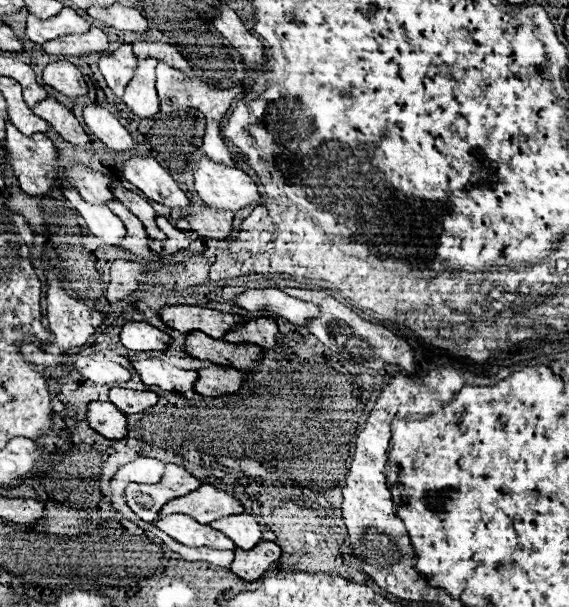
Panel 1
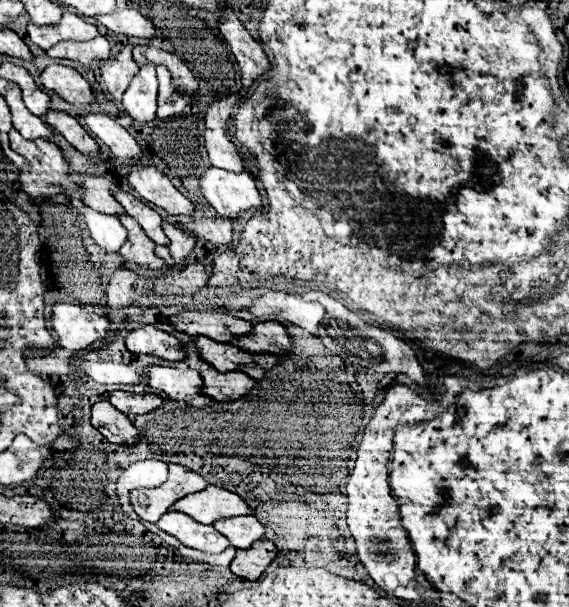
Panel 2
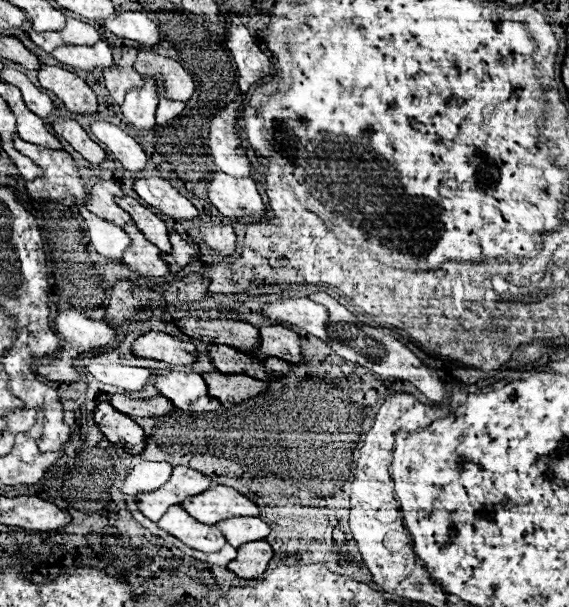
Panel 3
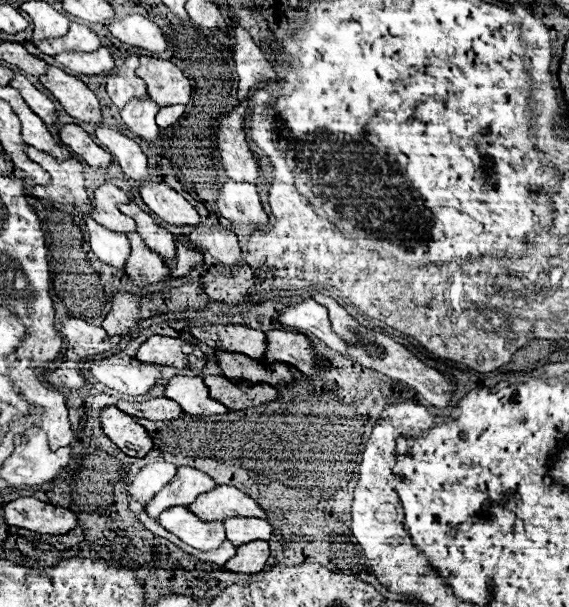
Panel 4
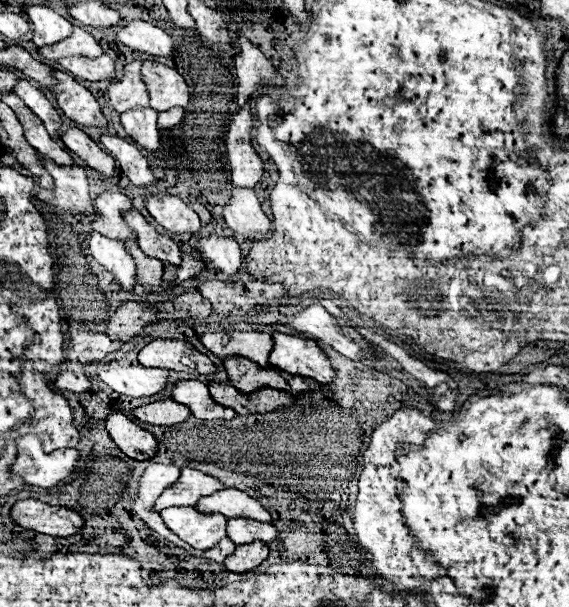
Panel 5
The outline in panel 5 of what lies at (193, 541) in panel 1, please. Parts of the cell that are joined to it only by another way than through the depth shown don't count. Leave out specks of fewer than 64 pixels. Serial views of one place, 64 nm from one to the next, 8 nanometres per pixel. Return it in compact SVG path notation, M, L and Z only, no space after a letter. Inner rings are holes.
M170 506L160 512L164 524L196 550L210 550L226 536L226 518L202 516L192 506Z

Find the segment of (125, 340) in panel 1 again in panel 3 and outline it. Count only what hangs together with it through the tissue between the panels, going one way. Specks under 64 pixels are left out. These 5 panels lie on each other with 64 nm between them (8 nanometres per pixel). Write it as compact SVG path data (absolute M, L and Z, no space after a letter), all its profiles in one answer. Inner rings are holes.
M146 332L132 344L132 354L140 358L152 358L176 366L188 366L196 360L196 348L190 342L182 342L164 332Z

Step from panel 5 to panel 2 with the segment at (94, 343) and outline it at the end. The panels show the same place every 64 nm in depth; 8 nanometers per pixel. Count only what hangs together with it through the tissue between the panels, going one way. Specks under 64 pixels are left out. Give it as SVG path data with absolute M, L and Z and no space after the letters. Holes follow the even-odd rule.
M54 302L52 304L52 330L56 332L56 348L46 350L54 356L70 358L72 352L88 348L94 342L108 338L110 322L106 316L90 314L80 304Z

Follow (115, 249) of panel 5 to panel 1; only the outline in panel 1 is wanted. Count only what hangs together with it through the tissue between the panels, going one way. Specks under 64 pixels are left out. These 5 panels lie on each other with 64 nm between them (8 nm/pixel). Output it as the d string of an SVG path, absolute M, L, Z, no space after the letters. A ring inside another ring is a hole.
M62 186L62 194L74 204L74 208L86 220L86 224L94 236L102 238L110 246L120 244L120 240L126 234L124 224L106 204L90 204L78 194L78 190L74 190L70 186Z

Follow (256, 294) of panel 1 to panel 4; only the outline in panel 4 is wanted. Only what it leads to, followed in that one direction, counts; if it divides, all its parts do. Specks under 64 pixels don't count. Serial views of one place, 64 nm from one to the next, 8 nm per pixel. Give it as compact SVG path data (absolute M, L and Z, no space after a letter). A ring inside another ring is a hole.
M312 298L304 300L304 302L298 302L298 304L284 306L278 312L278 322L282 326L308 330L308 334L314 334L318 340L322 340L332 350L338 350L340 354L346 352L344 342L330 328L330 320L328 320L326 308L320 306L318 302L314 302Z

